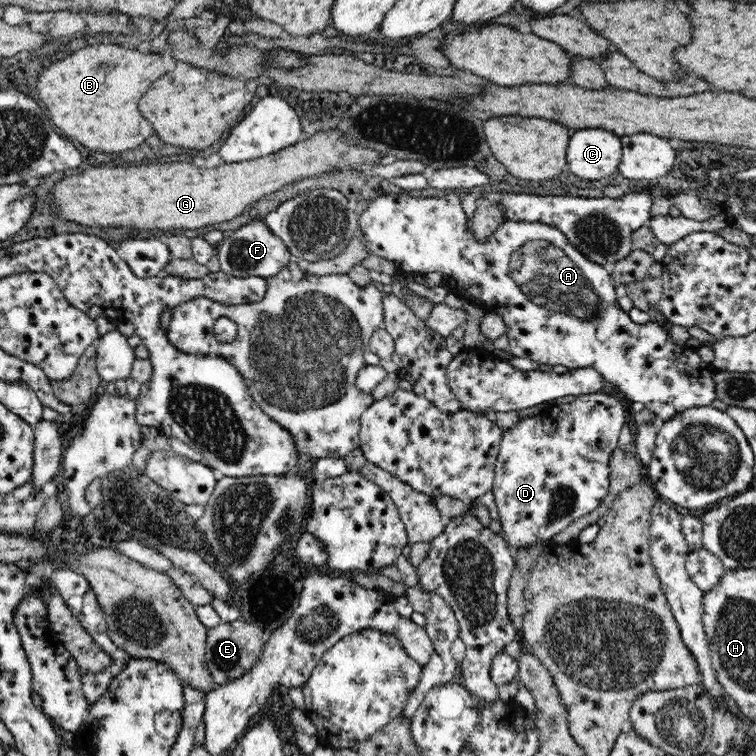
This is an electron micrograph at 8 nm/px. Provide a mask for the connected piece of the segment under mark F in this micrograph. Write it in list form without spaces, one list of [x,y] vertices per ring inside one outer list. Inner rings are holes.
[[[261,221],[247,223],[238,230],[229,233],[218,243],[216,251],[221,271],[238,278],[261,276],[269,279],[294,259],[282,240],[274,236],[266,223]]]

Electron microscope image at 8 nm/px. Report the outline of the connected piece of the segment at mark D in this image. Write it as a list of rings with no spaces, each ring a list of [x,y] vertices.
[[[592,393],[574,397],[571,402],[565,403],[562,406],[554,405],[547,407],[541,414],[521,420],[516,426],[506,429],[502,433],[502,440],[499,444],[497,461],[495,464],[494,486],[492,492],[496,501],[496,506],[500,510],[500,519],[503,526],[503,535],[509,541],[509,547],[516,552],[518,548],[524,546],[532,546],[538,540],[545,542],[545,545],[552,543],[552,536],[562,532],[566,525],[582,516],[586,516],[588,512],[596,509],[596,506],[602,502],[604,496],[609,491],[609,458],[610,455],[617,449],[617,438],[621,433],[622,427],[631,423],[631,412],[626,409],[626,404],[618,398],[607,393]]]

